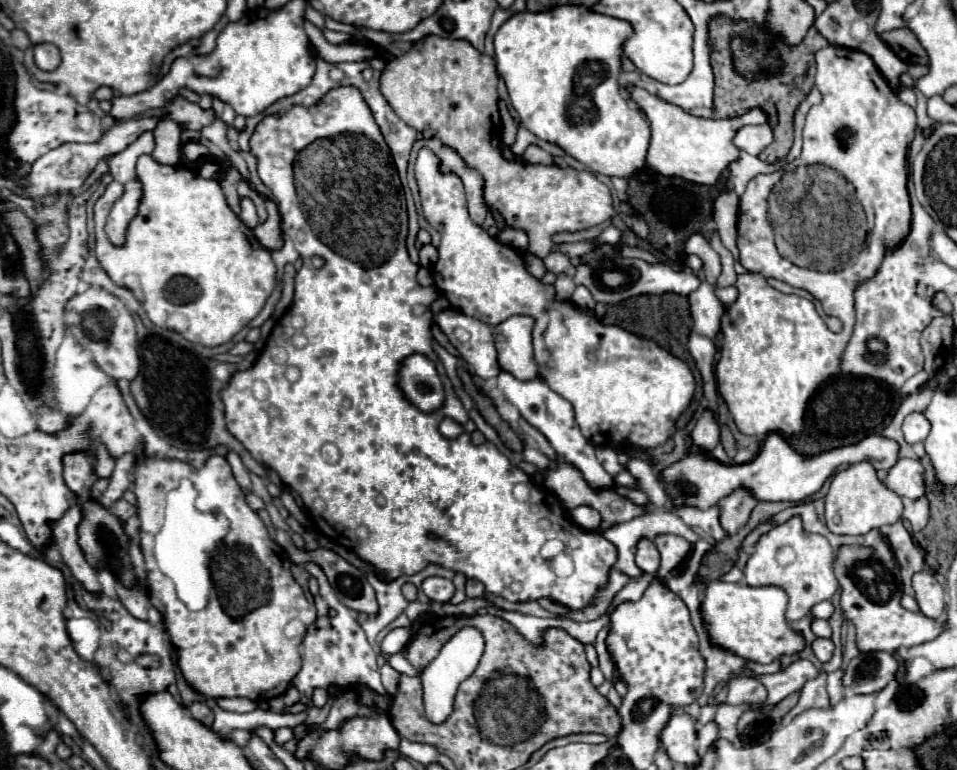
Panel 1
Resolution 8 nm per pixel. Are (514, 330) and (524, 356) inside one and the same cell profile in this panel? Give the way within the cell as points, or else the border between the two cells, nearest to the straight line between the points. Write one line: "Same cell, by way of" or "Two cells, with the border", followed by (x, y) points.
Same cell, by way of (517, 343)

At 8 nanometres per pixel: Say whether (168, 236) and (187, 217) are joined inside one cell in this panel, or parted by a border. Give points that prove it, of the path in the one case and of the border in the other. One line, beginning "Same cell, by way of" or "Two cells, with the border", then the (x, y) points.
Same cell, by way of (176, 227)

